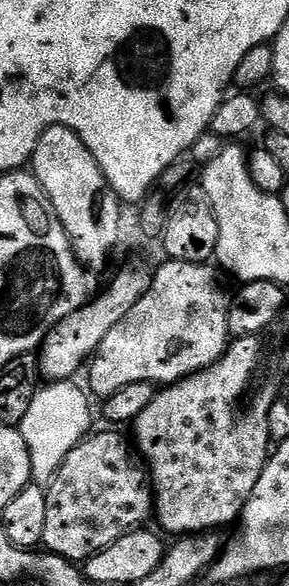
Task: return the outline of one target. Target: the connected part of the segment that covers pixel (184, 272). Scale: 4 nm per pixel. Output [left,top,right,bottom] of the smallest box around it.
[86,259,230,397]

